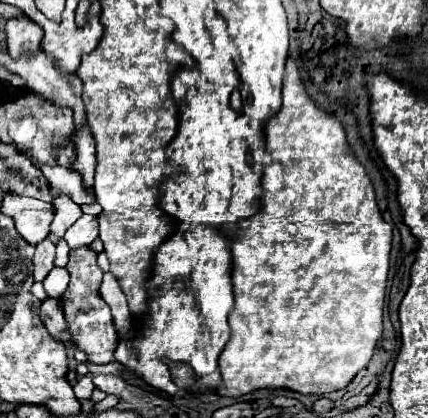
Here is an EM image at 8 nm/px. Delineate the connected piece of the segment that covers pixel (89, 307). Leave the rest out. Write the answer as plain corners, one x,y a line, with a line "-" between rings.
79,247
69,251
69,263
67,271
71,275
69,289
63,293
61,303
65,309
65,319
67,319
67,331
71,333
71,341
89,355
89,363
95,365
105,365
113,361
113,345
117,341
117,333
113,327
111,319
111,309
99,295
99,285
103,271
97,265
97,253
89,247

